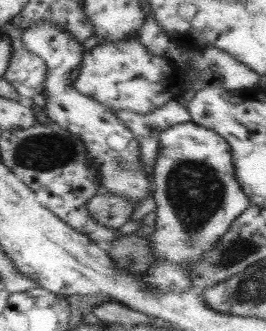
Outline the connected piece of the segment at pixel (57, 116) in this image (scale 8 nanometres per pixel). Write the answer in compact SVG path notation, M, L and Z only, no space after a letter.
M35 20L31 22L21 33L23 47L31 53L38 55L46 63L47 77L45 77L46 98L44 111L55 124L59 124L65 131L77 134L87 148L87 156L93 158L94 165L99 169L102 187L114 195L126 197L134 205L141 202L149 188L153 186L151 178L144 173L144 167L140 165L141 153L139 153L139 141L131 133L131 129L125 127L125 123L117 117L116 113L101 105L99 101L89 99L72 87L69 79L73 71L85 53L82 42L77 40L71 32L57 26L51 20Z

